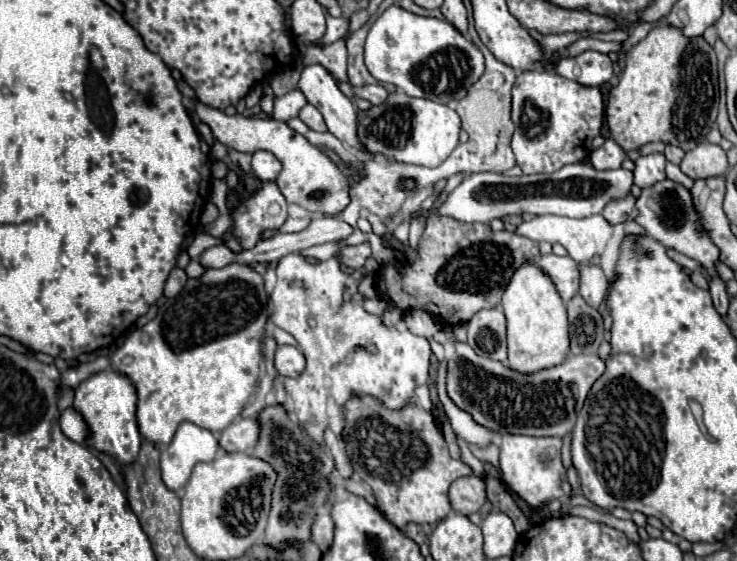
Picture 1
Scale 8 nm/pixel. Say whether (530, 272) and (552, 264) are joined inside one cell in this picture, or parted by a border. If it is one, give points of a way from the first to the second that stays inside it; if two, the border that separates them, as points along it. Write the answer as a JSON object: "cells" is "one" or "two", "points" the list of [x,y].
{"cells":"two","points":[[535,260],[535,262],[553,279],[554,285],[556,285],[556,289],[558,290],[558,293],[560,293],[560,297],[565,302]]}

